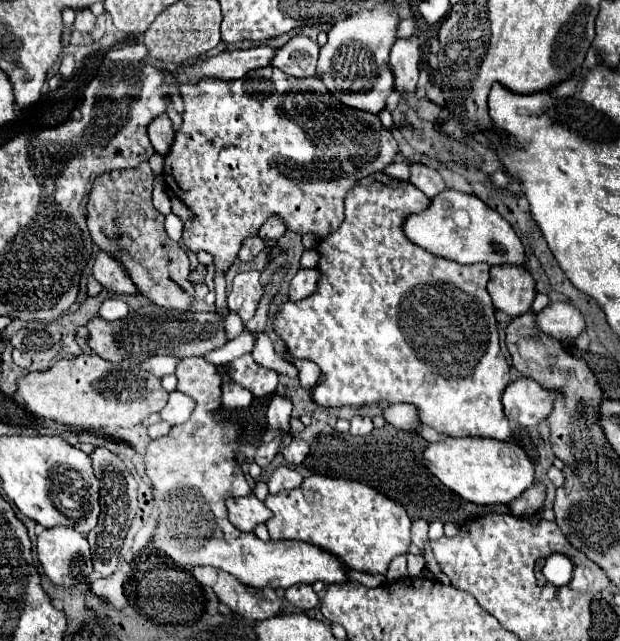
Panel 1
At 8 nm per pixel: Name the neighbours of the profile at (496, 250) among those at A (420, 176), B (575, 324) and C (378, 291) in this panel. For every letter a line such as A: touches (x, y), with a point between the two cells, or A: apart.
A: touches (437, 194)
B: apart
C: touches (431, 252)

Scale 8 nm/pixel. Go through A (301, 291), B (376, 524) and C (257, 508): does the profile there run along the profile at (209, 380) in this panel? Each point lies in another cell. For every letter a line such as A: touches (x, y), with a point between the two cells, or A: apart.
A: apart
B: touches (315, 545)
C: touches (227, 513)

